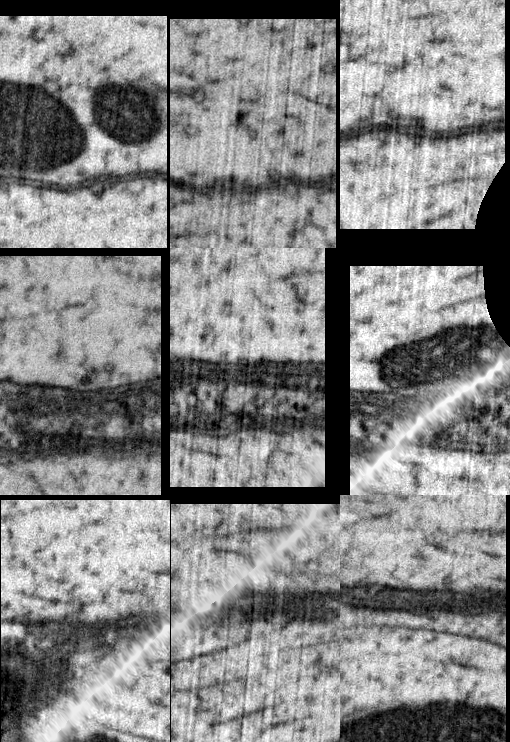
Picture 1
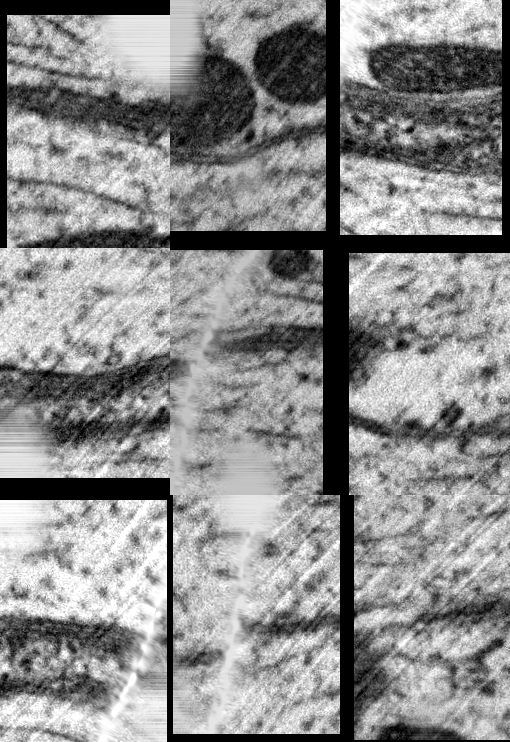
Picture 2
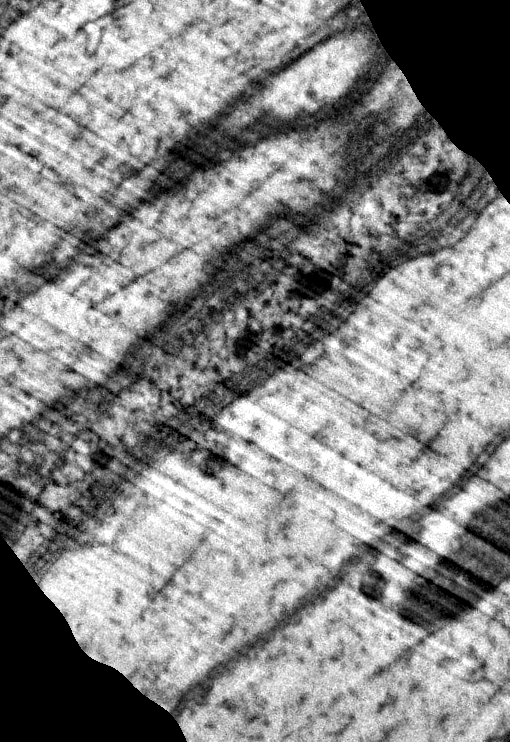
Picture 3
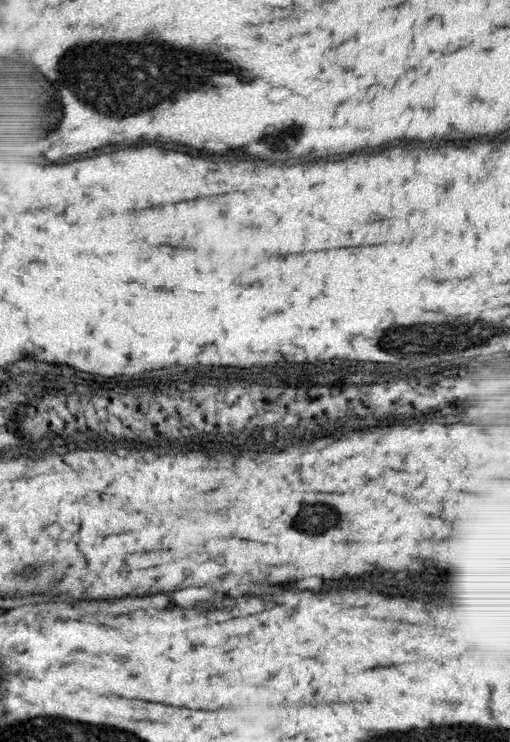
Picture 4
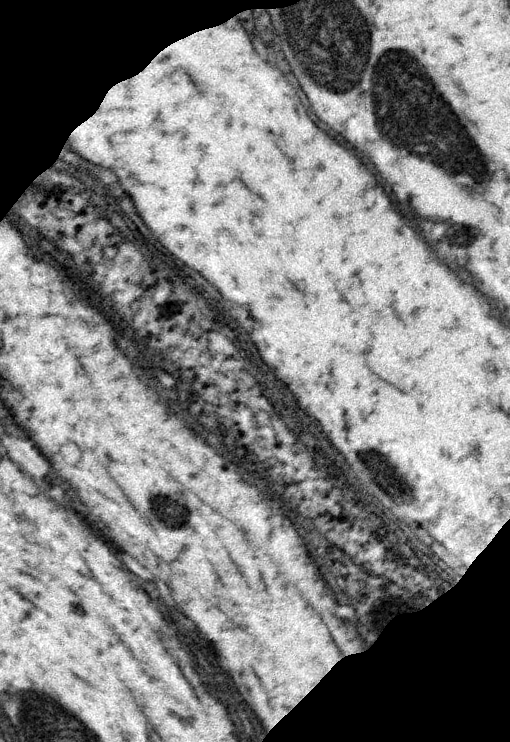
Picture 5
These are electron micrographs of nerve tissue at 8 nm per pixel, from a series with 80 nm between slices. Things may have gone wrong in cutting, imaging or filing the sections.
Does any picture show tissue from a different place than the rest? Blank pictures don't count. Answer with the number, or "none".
none

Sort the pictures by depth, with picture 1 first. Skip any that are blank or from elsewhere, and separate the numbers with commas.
1, 2, 4, 5, 3

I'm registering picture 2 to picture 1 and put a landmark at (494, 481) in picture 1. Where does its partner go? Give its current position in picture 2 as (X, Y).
(477, 200)

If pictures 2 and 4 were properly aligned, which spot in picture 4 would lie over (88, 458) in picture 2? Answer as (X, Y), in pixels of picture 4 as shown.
(117, 467)

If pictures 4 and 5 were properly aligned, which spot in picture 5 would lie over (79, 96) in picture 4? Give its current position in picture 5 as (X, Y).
(373, 88)

